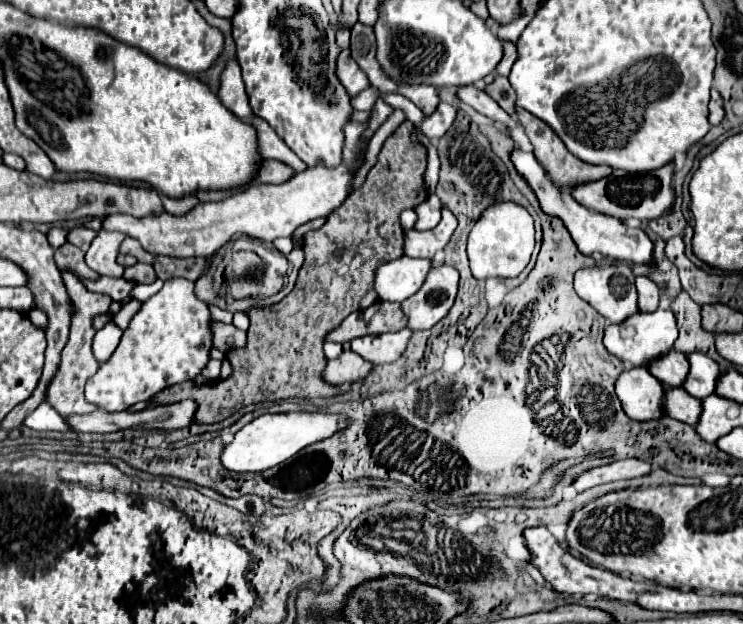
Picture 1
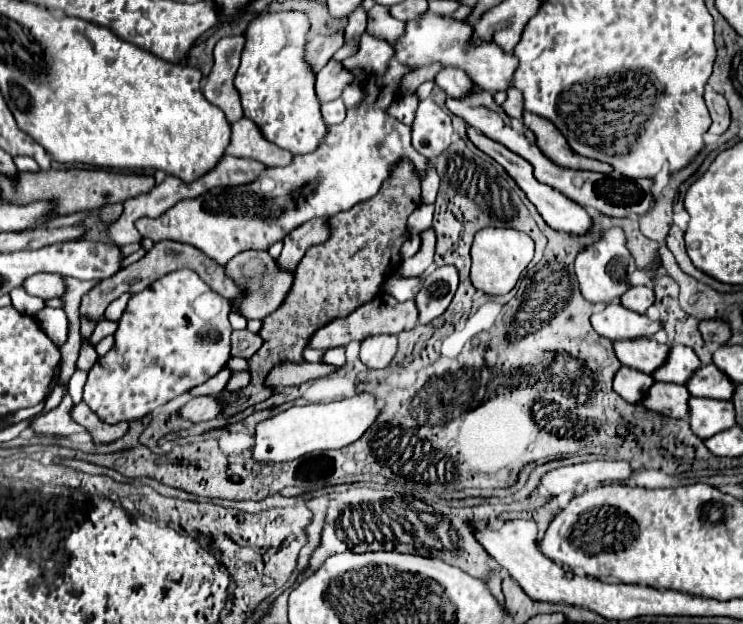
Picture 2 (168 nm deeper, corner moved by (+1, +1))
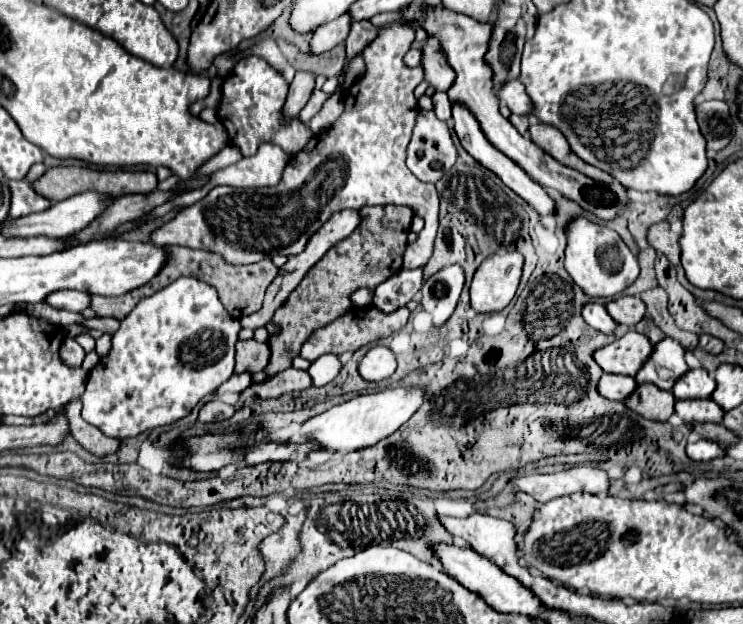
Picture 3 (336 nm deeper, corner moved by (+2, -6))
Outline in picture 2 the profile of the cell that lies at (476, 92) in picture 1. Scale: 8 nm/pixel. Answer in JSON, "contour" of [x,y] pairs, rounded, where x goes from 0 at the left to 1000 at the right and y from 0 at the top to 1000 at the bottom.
{"contour":[[[594,111],[585,123],[585,133],[610,159],[620,159],[620,152],[631,152],[637,146],[637,130],[620,111]]]}

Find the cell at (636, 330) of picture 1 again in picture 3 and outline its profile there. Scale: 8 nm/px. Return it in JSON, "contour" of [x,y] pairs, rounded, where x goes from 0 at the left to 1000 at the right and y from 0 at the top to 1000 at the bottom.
{"contour":[[[802,484],[786,487],[783,510],[786,510],[786,513],[789,513],[789,519],[794,519],[799,529],[813,532],[813,535],[824,535],[826,522],[829,522],[829,516],[818,506],[816,494],[813,494],[810,487],[802,487]]]}

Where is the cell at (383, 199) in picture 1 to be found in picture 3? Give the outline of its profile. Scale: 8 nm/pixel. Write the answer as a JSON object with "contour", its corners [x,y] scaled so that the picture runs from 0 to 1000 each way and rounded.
{"contour":[[[495,330],[485,337],[487,359],[466,385],[447,394],[409,442],[404,458],[388,474],[388,481],[371,497],[366,516],[380,522],[374,538],[363,542],[366,574],[358,587],[358,599],[369,603],[385,590],[396,571],[401,571],[409,545],[431,522],[458,510],[474,494],[471,471],[482,462],[506,462],[541,429],[541,404],[546,397],[546,378],[557,340],[544,330]]]}

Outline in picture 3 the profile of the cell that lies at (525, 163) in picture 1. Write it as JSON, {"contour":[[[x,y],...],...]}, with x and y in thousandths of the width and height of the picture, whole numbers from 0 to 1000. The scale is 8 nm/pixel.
{"contour":[[[608,163],[608,189],[611,189],[611,208],[614,208],[616,221],[619,221],[619,231],[624,234],[624,240],[627,240],[638,256],[643,256],[643,260],[646,260],[651,269],[657,269],[659,276],[665,276],[686,304],[692,304],[700,317],[705,317],[705,321],[708,321],[719,337],[724,337],[729,346],[746,343],[746,321],[735,311],[735,304],[732,304],[727,295],[721,295],[694,260],[689,260],[681,247],[676,247],[673,240],[668,240],[668,237],[657,228],[657,221],[654,221],[651,212],[646,208],[646,199],[643,199],[641,186],[638,186],[624,167]]]}

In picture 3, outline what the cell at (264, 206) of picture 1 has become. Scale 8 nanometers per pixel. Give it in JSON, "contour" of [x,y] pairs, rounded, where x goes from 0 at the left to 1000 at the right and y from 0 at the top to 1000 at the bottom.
{"contour":[[[538,19],[506,22],[498,32],[503,42],[514,45],[509,61],[490,80],[493,115],[463,147],[463,179],[450,196],[450,202],[428,218],[423,218],[404,247],[393,250],[382,282],[369,301],[312,301],[293,298],[280,308],[269,324],[240,340],[234,353],[205,372],[205,391],[213,394],[250,394],[264,401],[283,401],[296,407],[307,423],[342,423],[371,407],[396,410],[404,407],[425,369],[450,343],[463,333],[485,337],[490,330],[549,330],[560,346],[571,349],[572,361],[557,391],[544,404],[544,429],[568,429],[581,410],[581,391],[590,369],[590,308],[584,295],[565,292],[546,269],[546,234],[555,221],[555,205],[563,183],[563,163],[557,157],[557,141],[571,128],[568,109],[549,109],[541,93],[557,67],[557,51],[549,38],[538,35]]]}

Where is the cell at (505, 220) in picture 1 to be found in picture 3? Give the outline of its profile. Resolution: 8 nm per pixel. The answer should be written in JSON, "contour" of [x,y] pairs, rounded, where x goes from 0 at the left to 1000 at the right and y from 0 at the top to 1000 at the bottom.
{"contour":[[[697,404],[654,413],[641,433],[633,458],[633,490],[643,503],[678,497],[694,471],[705,413]]]}

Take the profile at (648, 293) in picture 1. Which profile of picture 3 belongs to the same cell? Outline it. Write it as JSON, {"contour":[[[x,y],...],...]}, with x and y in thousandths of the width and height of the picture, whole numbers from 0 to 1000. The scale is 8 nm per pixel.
{"contour":[[[837,474],[832,481],[824,481],[816,487],[818,503],[824,506],[826,516],[853,522],[867,510],[867,484],[859,474]]]}

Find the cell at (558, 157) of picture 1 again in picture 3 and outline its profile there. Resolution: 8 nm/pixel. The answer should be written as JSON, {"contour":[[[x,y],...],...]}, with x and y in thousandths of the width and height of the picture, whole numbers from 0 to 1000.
{"contour":[[[719,196],[713,202],[713,218],[716,218],[716,228],[721,234],[735,240],[754,263],[767,266],[767,269],[789,279],[791,285],[799,285],[799,288],[808,288],[808,292],[824,292],[826,288],[824,282],[818,282],[818,276],[810,276],[808,269],[789,263],[783,253],[775,253],[775,247],[770,247],[767,234],[764,234],[764,224],[759,221],[759,215],[751,205],[729,199],[729,196]]]}

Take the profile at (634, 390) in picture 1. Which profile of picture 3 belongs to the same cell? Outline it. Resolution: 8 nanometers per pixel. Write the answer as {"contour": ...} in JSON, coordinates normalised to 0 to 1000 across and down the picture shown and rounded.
{"contour":[[[810,599],[805,612],[805,628],[808,635],[818,641],[832,641],[840,644],[845,631],[856,625],[856,609],[851,603],[829,603],[829,599]]]}

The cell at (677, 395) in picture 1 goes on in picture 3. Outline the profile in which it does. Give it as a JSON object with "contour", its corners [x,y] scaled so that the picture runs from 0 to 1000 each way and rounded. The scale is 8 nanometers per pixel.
{"contour":[[[859,615],[859,622],[843,638],[840,644],[851,660],[872,670],[872,673],[886,673],[894,676],[902,670],[907,660],[910,638],[904,628],[888,625],[886,619],[878,615]]]}

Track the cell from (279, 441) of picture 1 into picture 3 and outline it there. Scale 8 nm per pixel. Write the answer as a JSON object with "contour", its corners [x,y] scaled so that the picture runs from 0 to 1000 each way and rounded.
{"contour":[[[571,619],[525,622],[525,625],[511,625],[503,631],[487,631],[463,647],[455,647],[455,651],[439,657],[431,667],[417,670],[415,676],[409,676],[406,689],[398,692],[388,708],[428,705],[433,715],[439,715],[439,721],[447,721],[447,724],[485,721],[485,718],[501,715],[509,705],[530,696],[568,651],[571,638],[573,638]]]}

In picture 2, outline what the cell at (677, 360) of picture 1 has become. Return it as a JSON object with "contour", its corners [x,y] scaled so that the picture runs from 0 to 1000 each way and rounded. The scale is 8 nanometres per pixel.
{"contour":[[[844,543],[828,546],[828,566],[838,585],[876,601],[898,579],[900,556],[884,550],[882,543]]]}

